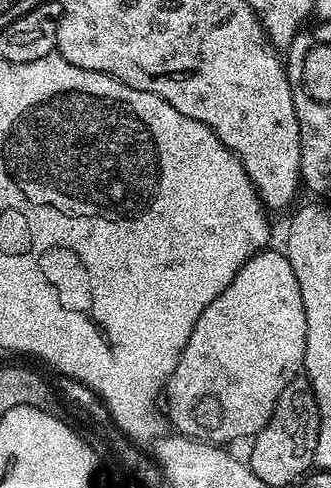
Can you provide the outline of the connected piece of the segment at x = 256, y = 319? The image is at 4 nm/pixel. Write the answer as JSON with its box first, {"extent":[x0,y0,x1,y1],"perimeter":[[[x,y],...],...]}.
{"extent":[165,248,307,444],"perimeter":[[[264,248],[254,254],[241,267],[237,276],[201,312],[189,340],[179,357],[177,368],[165,387],[165,402],[171,413],[171,422],[176,431],[194,436],[201,442],[232,444],[250,439],[266,426],[277,399],[283,397],[291,377],[300,373],[307,351],[307,321],[305,304],[301,300],[301,288],[286,253],[279,254],[272,248]]]}

